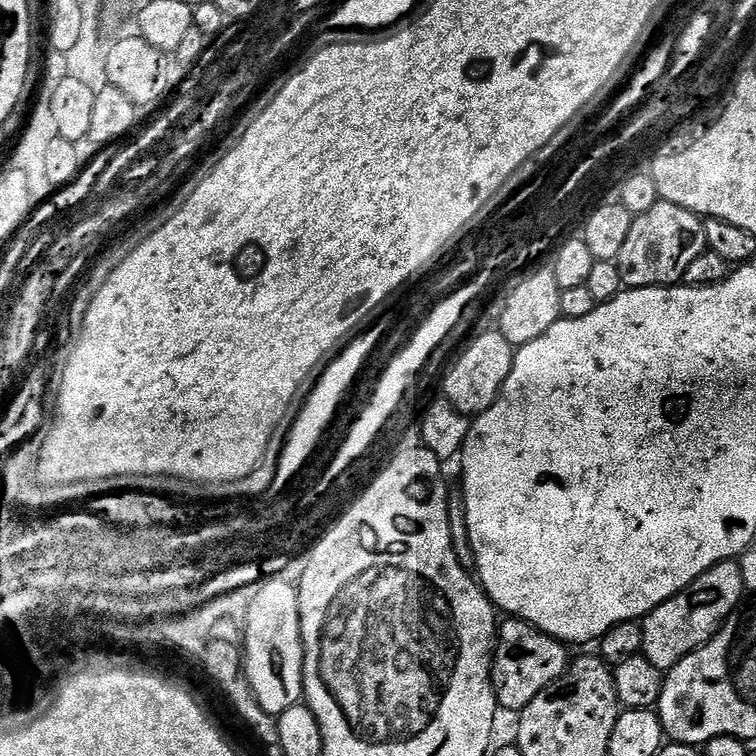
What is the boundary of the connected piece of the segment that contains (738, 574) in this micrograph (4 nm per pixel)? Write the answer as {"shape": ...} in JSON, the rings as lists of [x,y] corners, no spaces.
{"shape":[[[723,560],[718,566],[706,570],[706,574],[702,574],[698,577],[689,588],[683,588],[677,596],[672,596],[666,602],[662,602],[653,612],[643,617],[643,656],[650,662],[654,662],[654,666],[658,666],[662,670],[674,667],[678,662],[682,662],[682,658],[686,658],[691,652],[707,644],[708,641],[723,628],[725,620],[727,620],[737,608],[741,607],[745,596],[746,589],[744,587],[744,579],[742,578],[742,570],[740,569],[739,563],[737,563],[736,560]]]}

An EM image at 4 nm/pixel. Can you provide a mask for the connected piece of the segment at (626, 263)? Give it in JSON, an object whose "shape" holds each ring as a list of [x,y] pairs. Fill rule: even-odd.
{"shape":[[[665,200],[633,219],[618,257],[624,288],[670,288],[679,285],[686,269],[706,251],[704,220],[695,212]]]}

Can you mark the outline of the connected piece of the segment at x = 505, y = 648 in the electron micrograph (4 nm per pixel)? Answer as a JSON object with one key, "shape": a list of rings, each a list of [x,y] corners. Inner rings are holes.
{"shape":[[[508,618],[499,625],[496,651],[492,657],[492,685],[496,691],[496,703],[512,714],[518,714],[542,690],[550,687],[563,676],[570,663],[569,649],[553,636],[539,632],[525,620]]]}

